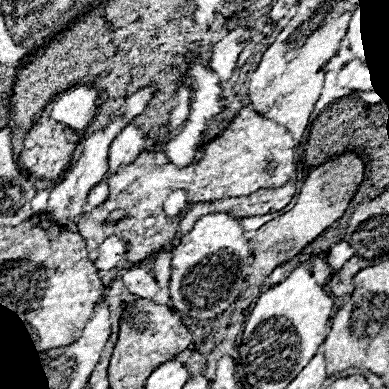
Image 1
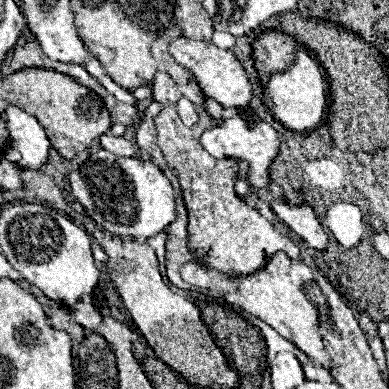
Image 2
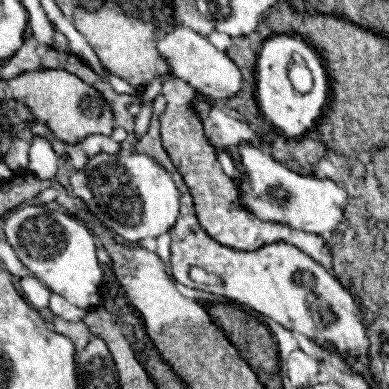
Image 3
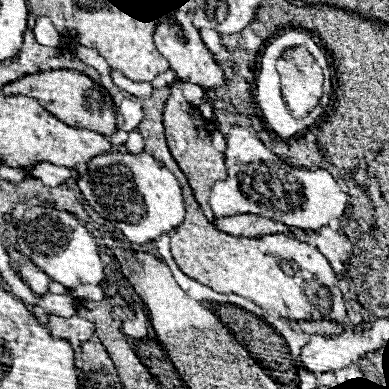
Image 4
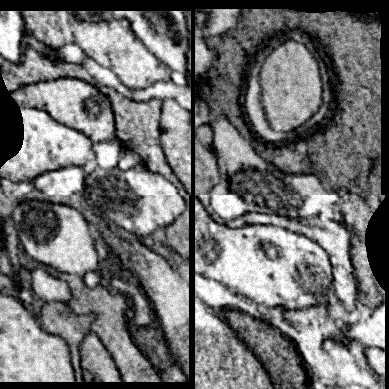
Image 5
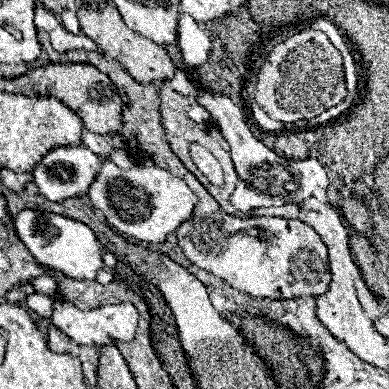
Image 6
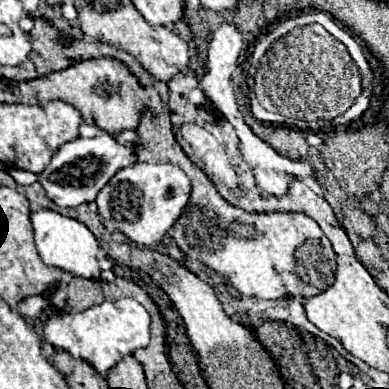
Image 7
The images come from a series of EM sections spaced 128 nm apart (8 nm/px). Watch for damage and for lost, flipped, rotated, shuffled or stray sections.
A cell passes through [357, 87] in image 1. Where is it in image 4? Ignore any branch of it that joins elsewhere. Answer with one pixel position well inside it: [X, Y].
[324, 353]

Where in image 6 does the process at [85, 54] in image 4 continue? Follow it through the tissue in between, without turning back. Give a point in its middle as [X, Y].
[69, 21]

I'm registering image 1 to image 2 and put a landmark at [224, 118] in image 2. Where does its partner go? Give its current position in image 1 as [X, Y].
[110, 185]

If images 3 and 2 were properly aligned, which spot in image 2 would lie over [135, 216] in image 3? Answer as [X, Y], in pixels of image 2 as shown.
[135, 215]

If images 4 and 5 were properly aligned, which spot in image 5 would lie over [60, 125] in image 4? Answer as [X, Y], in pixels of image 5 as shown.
[56, 135]

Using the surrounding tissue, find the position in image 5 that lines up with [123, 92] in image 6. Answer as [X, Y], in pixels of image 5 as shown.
[122, 100]

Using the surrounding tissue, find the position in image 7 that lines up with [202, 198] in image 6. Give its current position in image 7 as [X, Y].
[200, 196]

